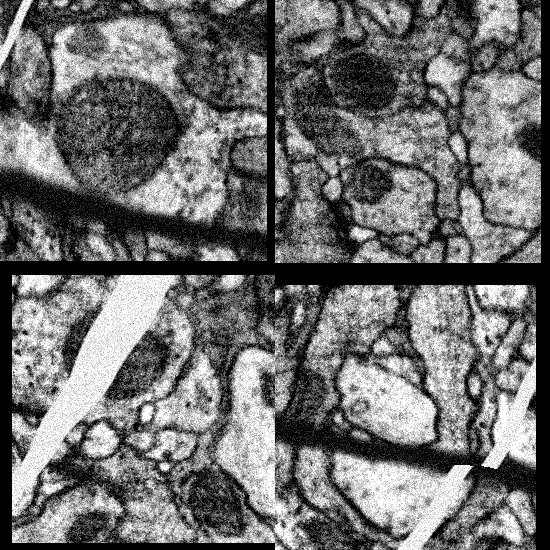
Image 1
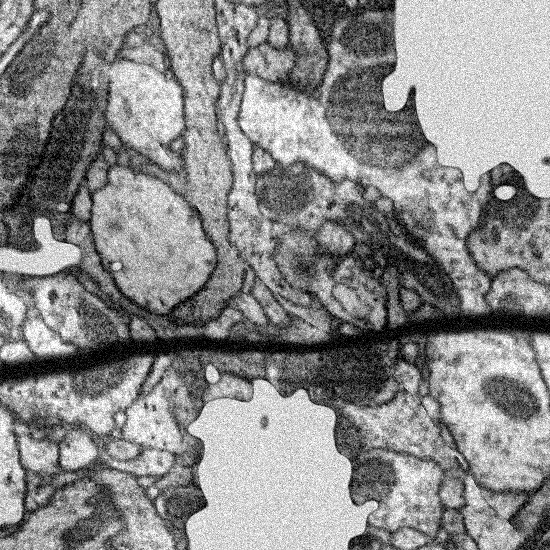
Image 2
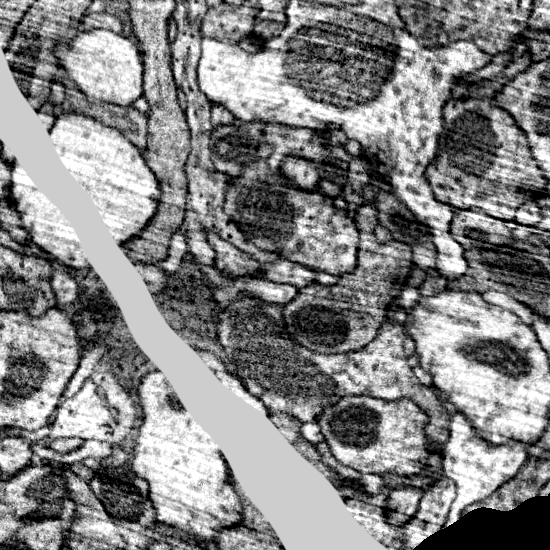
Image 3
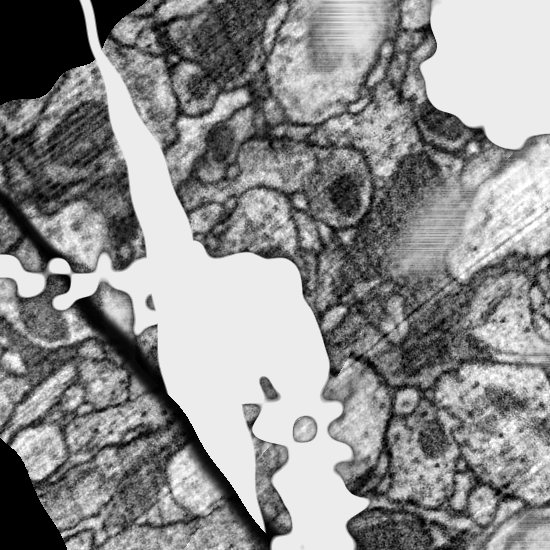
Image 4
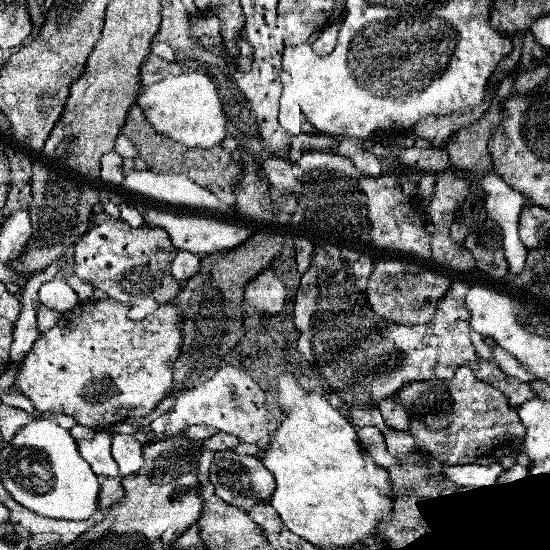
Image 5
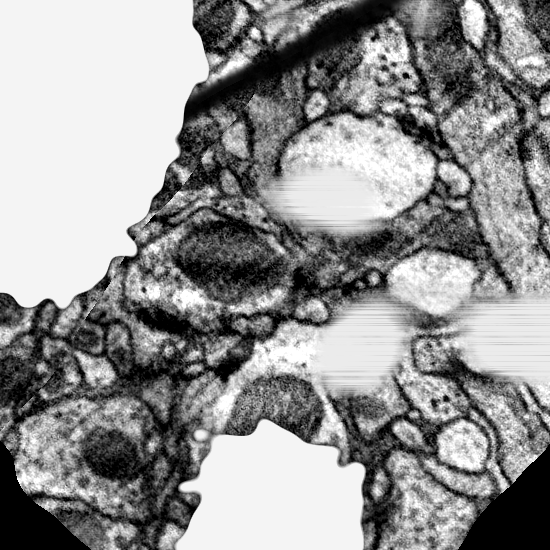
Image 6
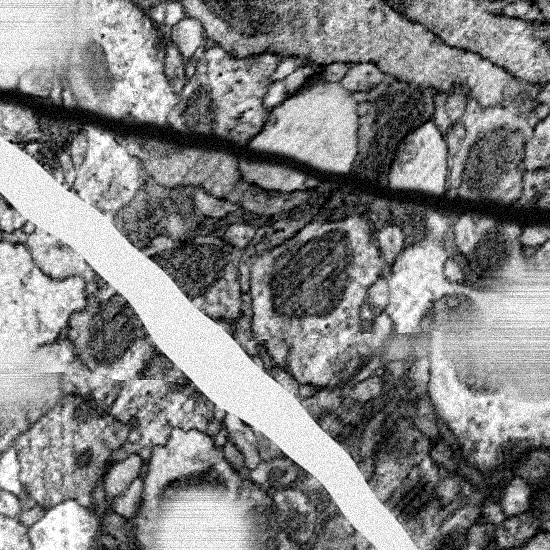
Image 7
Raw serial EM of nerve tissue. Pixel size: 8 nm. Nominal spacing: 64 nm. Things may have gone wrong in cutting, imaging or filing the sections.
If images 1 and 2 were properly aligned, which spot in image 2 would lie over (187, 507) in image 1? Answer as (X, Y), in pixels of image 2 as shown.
(165, 523)

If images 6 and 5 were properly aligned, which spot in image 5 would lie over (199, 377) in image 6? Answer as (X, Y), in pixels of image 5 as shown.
(430, 137)

